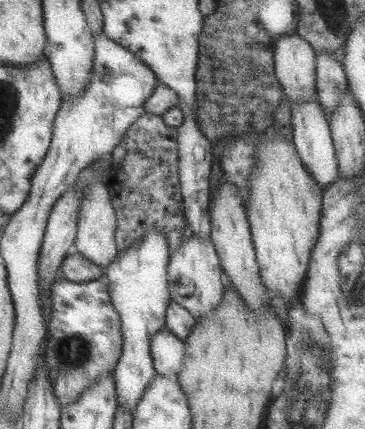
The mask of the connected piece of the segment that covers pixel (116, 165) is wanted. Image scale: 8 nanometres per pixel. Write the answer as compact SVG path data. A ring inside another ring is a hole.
M145 112L110 154L108 185L114 190L110 200L118 220L115 239L120 252L147 232L159 230L168 238L173 230L186 228L185 212L181 211L178 137L177 128L167 125L161 116Z

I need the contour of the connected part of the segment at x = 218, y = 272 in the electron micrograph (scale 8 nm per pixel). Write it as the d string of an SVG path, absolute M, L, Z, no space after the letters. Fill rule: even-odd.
M192 236L192 239L183 241L171 255L168 275L171 300L187 308L196 319L208 316L222 302L227 281L210 238L200 240L197 236Z

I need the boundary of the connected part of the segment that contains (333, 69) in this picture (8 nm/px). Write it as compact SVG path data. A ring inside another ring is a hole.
M327 52L317 53L316 89L317 99L327 117L339 105L338 101L348 87L342 61Z

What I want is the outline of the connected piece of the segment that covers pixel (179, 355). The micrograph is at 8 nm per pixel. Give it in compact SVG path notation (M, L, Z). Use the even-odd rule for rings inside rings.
M164 325L152 337L151 355L157 374L172 376L178 374L185 360L185 341L174 336Z

